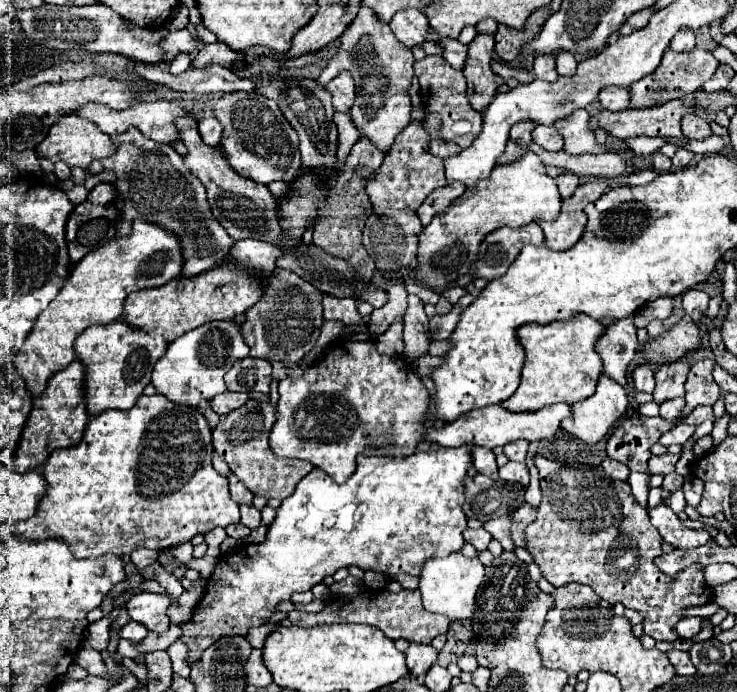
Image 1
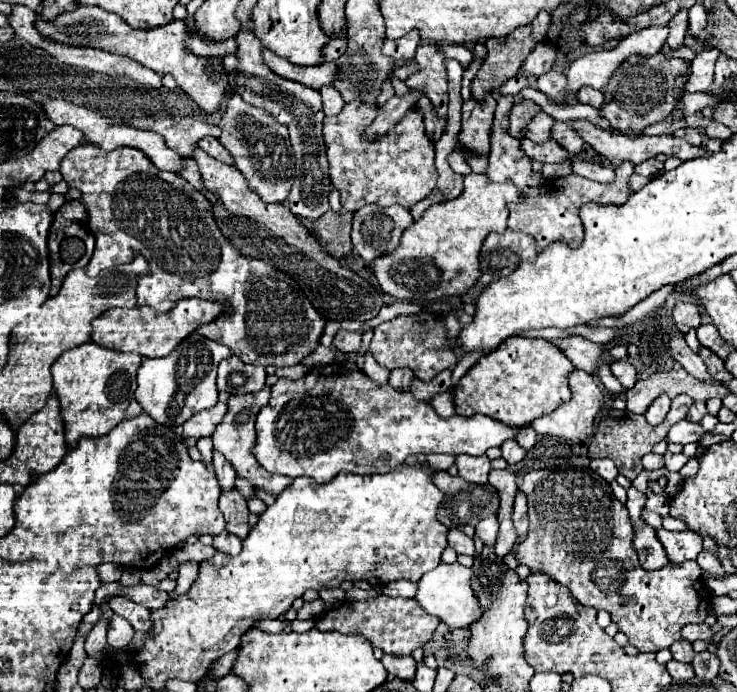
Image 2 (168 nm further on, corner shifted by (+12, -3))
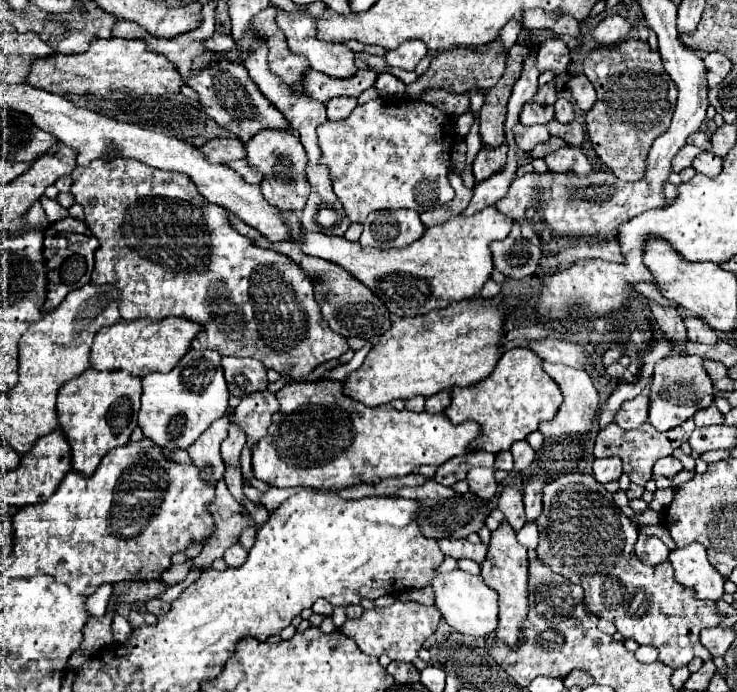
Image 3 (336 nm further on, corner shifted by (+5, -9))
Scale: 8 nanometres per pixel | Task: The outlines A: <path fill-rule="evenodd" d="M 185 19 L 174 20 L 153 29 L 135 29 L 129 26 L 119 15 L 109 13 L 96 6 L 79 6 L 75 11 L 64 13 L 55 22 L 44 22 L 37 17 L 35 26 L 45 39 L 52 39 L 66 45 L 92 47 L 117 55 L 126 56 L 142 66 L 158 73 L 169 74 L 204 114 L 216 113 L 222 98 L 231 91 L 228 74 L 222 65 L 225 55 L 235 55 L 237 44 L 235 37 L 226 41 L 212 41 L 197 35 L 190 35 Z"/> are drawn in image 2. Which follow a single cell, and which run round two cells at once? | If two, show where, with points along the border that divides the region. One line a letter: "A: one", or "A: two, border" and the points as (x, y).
A: two, border (192, 36), (185, 44), (194, 53), (203, 56), (222, 57)

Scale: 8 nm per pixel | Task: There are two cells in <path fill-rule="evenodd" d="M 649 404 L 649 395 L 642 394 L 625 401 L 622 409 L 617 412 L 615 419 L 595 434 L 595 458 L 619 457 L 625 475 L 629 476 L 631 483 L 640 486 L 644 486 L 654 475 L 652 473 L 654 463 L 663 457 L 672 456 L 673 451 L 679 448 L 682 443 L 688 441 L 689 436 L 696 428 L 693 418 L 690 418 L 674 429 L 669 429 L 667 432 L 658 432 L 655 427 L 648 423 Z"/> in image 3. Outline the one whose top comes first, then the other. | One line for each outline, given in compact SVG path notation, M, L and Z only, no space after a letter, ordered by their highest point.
M637 395L629 401L623 403L622 409L617 412L615 424L622 429L630 430L641 426L649 418L649 395Z
M693 418L683 421L681 425L674 429L669 429L667 432L658 432L648 421L635 429L626 430L615 424L615 420L613 420L603 430L599 430L595 434L594 456L595 458L619 457L619 460L622 462L622 469L625 475L629 476L631 483L644 486L654 475L652 473L654 463L663 457L672 456L675 449L688 441L695 428L696 425Z

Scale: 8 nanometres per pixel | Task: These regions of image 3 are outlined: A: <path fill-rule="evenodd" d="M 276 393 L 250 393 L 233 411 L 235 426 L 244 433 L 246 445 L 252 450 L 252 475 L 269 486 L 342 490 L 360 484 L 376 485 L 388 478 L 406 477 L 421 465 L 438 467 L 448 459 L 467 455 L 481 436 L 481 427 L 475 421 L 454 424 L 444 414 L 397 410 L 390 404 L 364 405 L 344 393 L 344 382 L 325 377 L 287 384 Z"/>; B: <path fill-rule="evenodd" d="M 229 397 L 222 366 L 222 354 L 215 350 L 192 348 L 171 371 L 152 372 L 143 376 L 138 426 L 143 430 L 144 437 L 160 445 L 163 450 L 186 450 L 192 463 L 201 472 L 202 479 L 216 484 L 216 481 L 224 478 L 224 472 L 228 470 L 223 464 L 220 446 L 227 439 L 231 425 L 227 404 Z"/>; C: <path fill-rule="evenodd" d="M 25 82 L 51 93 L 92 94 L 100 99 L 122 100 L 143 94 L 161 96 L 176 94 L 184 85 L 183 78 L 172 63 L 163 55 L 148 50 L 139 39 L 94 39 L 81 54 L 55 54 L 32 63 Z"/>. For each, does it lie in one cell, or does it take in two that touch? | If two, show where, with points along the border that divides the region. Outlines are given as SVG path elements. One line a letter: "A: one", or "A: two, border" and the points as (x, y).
A: two, border (276, 395), (276, 401), (279, 405), (278, 409), (273, 414), (266, 433), (252, 449)
B: two, border (227, 412), (219, 416), (186, 450)
C: one

